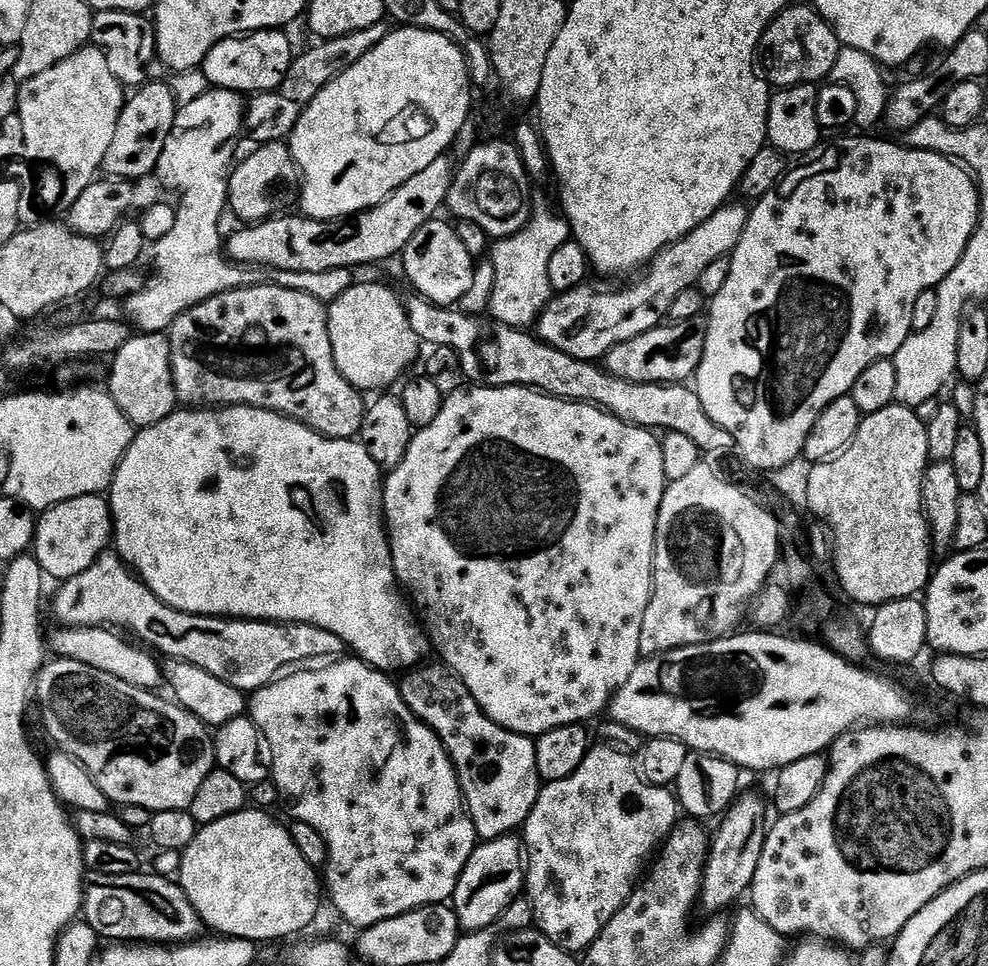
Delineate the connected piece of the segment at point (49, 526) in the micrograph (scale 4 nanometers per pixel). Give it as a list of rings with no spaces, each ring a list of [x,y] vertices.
[[[103,495],[70,498],[37,519],[34,555],[45,577],[63,582],[82,574],[82,570],[90,570],[98,557],[109,551],[113,540],[112,506]]]

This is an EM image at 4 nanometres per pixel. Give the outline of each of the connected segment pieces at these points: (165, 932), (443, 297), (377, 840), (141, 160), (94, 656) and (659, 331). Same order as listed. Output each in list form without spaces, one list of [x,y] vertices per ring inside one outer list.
[[[147,870],[121,876],[89,875],[84,882],[84,907],[82,919],[94,930],[104,942],[147,942],[161,946],[175,946],[189,943],[205,931],[206,925],[201,920],[198,910],[186,898],[175,879],[167,880],[164,876],[151,876]]]
[[[437,218],[414,238],[403,250],[402,261],[404,260],[404,272],[408,275],[408,280],[413,284],[415,291],[423,299],[431,304],[441,306],[459,305],[459,300],[471,290],[476,284],[476,268],[472,265],[472,256],[468,253],[468,248],[464,245],[464,240],[448,224],[443,224],[443,219]]]
[[[340,658],[327,666],[312,666],[307,670],[296,670],[291,674],[281,675],[280,679],[260,688],[250,696],[250,715],[253,722],[264,736],[265,745],[270,753],[270,780],[276,783],[284,804],[288,807],[292,820],[306,822],[306,826],[314,826],[328,847],[328,862],[326,873],[326,896],[332,899],[334,907],[340,911],[340,916],[348,924],[353,924],[356,930],[372,928],[376,924],[386,922],[390,918],[398,918],[407,912],[425,908],[431,904],[442,904],[451,901],[454,890],[458,886],[458,878],[475,850],[478,837],[472,817],[460,793],[460,779],[456,777],[456,767],[444,744],[430,730],[430,726],[422,723],[406,706],[399,687],[391,684],[389,677],[379,668],[364,663],[359,658]]]
[[[145,83],[127,97],[122,114],[118,118],[118,130],[114,130],[114,138],[110,141],[110,150],[106,150],[103,171],[109,177],[140,182],[143,176],[151,177],[155,173],[158,158],[162,158],[162,146],[166,146],[166,138],[170,138],[170,130],[174,126],[174,118],[178,111],[178,101],[174,98],[174,94],[170,94],[170,90],[164,83],[152,83]]]
[[[60,626],[55,630],[57,632],[53,636],[51,633],[50,636],[50,648],[51,651],[52,648],[56,651],[53,653],[59,659],[73,660],[74,662],[82,662],[86,666],[94,666],[94,670],[103,670],[105,674],[111,674],[114,678],[122,678],[122,682],[127,682],[130,686],[138,686],[147,692],[156,692],[159,689],[159,684],[165,683],[161,661],[151,651],[145,650],[139,643],[125,638],[119,631],[107,626],[102,628],[66,628]]]
[[[707,315],[692,316],[680,324],[661,324],[628,341],[619,343],[604,357],[604,367],[615,377],[639,384],[687,383],[695,375],[705,352]]]

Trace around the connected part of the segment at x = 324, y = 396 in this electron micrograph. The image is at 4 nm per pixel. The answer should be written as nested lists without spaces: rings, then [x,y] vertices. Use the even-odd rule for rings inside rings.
[[[274,286],[237,290],[232,296],[220,296],[220,300],[212,300],[212,304],[199,304],[186,310],[186,314],[182,314],[171,325],[170,339],[174,345],[172,377],[176,398],[181,405],[248,404],[251,408],[265,408],[290,416],[293,420],[301,420],[315,432],[329,436],[332,440],[359,437],[360,429],[364,427],[365,397],[359,388],[344,379],[334,362],[328,308],[324,302],[306,292]]]

